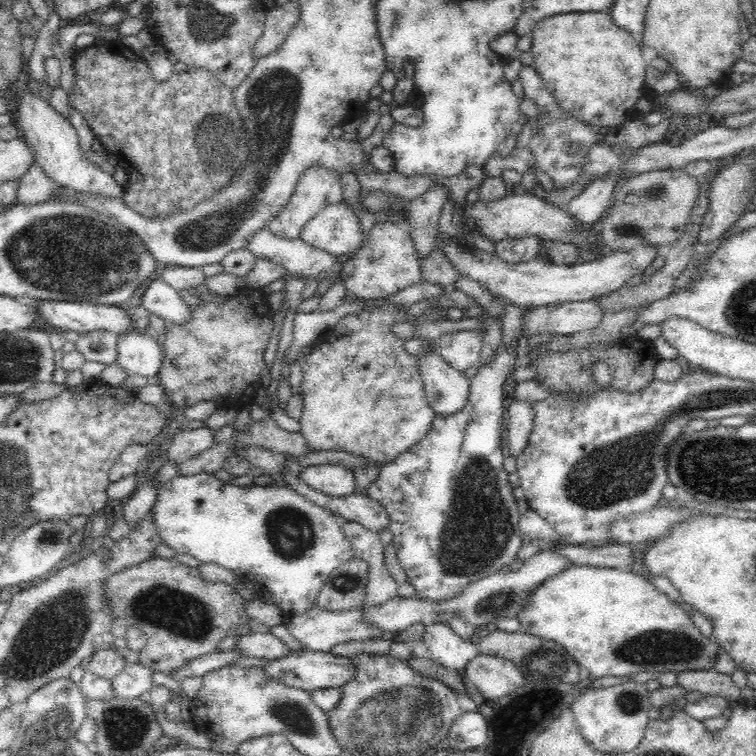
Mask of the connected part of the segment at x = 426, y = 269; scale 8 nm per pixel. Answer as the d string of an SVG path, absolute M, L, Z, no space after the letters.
M436 247L430 251L430 254L419 258L419 265L424 282L449 288L452 287L454 280L459 277L456 269L452 267L452 263L446 260L444 253Z

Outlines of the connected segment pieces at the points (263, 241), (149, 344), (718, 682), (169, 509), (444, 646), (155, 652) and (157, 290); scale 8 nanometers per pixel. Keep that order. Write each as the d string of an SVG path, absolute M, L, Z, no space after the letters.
M265 227L263 230L258 230L247 239L247 244L243 247L250 251L258 259L268 259L276 264L282 265L289 274L300 274L305 276L307 281L324 280L330 278L334 274L338 274L343 269L343 263L340 263L340 258L322 250L317 250L308 244L305 244L300 239L284 239L272 234L270 229Z
M128 330L124 334L118 334L115 361L128 375L151 378L158 375L158 370L162 364L162 354L160 346L156 343L156 338L148 335L148 331Z
M714 669L684 670L677 674L677 684L688 692L698 690L703 696L718 695L733 704L741 697L741 689L732 681L730 675Z
M207 472L184 476L176 474L157 490L150 513L160 542L174 549L177 555L189 554L202 563L218 564L234 572L243 583L246 583L244 579L249 579L248 583L262 591L262 594L268 592L271 595L285 616L300 616L314 610L324 582L336 568L354 557L351 542L331 511L314 504L289 487L273 484L236 486Z
M448 624L426 625L423 639L432 653L433 661L454 669L456 674L461 674L479 654L475 644L457 636Z
M154 556L105 579L101 591L105 593L105 600L112 610L114 623L121 622L127 628L140 628L147 638L147 644L139 653L139 663L151 671L160 671L168 675L172 668L180 668L198 656L216 651L217 645L224 638L246 632L250 619L245 610L244 598L233 585L222 582L213 584L208 580L204 581L199 575L198 567L189 568L176 558L164 559Z
M162 278L154 279L144 290L141 303L148 312L176 324L188 322L188 307L175 288Z

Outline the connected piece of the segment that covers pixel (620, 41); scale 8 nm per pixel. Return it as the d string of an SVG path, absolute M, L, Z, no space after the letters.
M608 11L555 14L539 20L531 36L534 70L542 77L545 87L556 99L561 110L572 113L576 119L587 125L610 127L614 130L627 120L641 118L634 110L639 97L656 100L657 94L644 84L647 65L642 57L642 43L618 28L610 19Z

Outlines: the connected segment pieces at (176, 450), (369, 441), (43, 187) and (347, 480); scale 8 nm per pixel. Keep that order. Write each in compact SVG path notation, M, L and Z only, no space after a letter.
M180 427L171 437L166 449L167 460L178 466L200 452L204 452L214 444L214 430L210 427Z
M346 291L343 303L362 301L366 308L342 316L310 345L308 352L300 351L296 355L295 360L304 373L299 395L303 402L300 433L311 450L344 450L383 466L422 440L431 430L437 412L428 404L424 392L419 355L408 353L404 340L393 333L392 328L397 323L415 323L415 317L408 312L408 307L388 297L382 298L383 303L378 306L375 299L356 298Z
M33 163L20 178L17 202L22 205L35 205L48 200L50 194L58 194L60 185L46 177L43 169Z
M339 464L304 466L298 479L328 496L341 497L354 493L354 471Z

